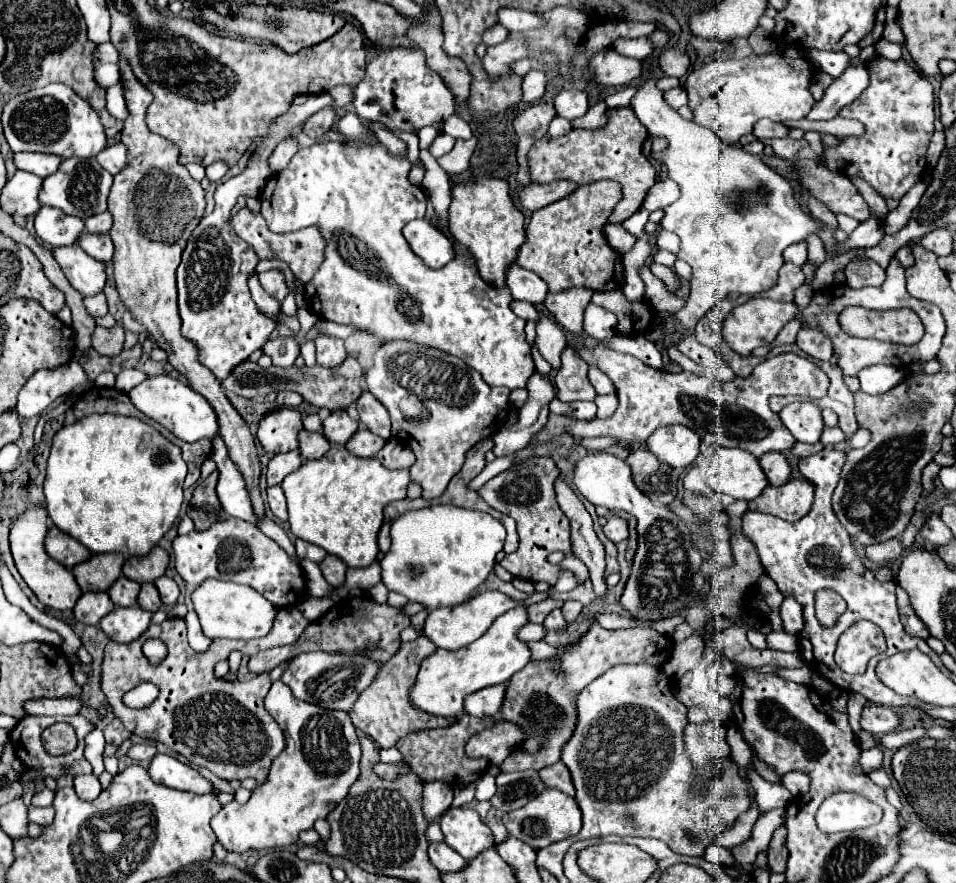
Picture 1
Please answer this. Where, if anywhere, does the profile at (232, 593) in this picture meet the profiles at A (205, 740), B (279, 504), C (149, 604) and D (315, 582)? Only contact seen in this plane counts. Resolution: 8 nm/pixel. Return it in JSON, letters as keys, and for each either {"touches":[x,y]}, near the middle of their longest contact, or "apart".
{"A":{"touches":[252,638]},"B":"apart","C":"apart","D":"apart"}

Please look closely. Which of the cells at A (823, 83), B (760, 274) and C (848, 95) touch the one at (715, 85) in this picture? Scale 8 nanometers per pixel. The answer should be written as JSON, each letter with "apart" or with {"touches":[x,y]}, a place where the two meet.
{"A":{"touches":[810,90]},"B":{"touches":[713,134]},"C":{"touches":[810,108]}}

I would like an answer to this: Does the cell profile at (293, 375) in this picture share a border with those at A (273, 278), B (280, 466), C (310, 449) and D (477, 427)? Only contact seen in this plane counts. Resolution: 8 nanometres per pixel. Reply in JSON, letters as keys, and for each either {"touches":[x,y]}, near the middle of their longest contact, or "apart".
{"A":"apart","B":"apart","C":"apart","D":{"touches":[363,380]}}

